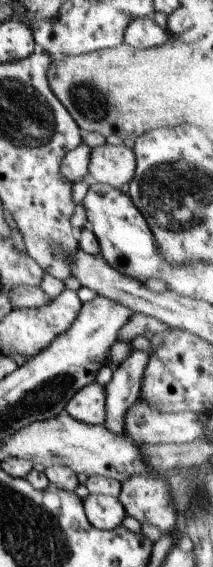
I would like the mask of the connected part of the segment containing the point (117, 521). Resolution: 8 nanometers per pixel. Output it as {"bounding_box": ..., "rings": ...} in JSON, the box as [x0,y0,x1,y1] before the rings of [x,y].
{"bounding_box":[83,493,127,531],"rings":[[[90,493],[83,504],[90,525],[102,531],[123,525],[123,519],[127,516],[118,497]]]}

